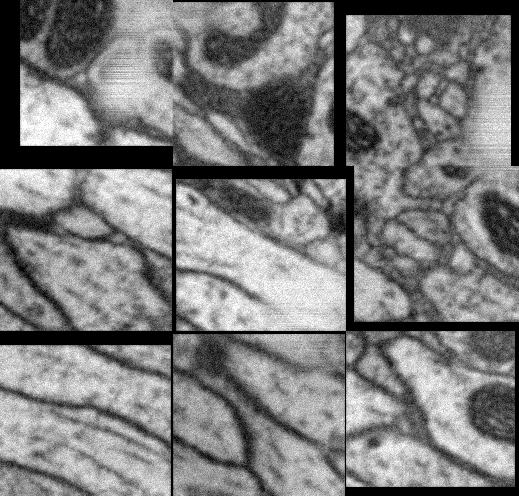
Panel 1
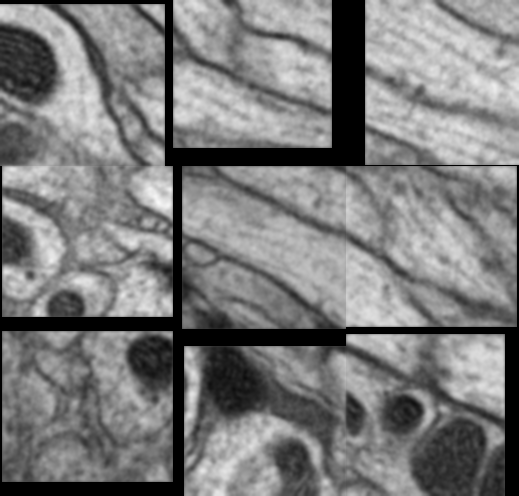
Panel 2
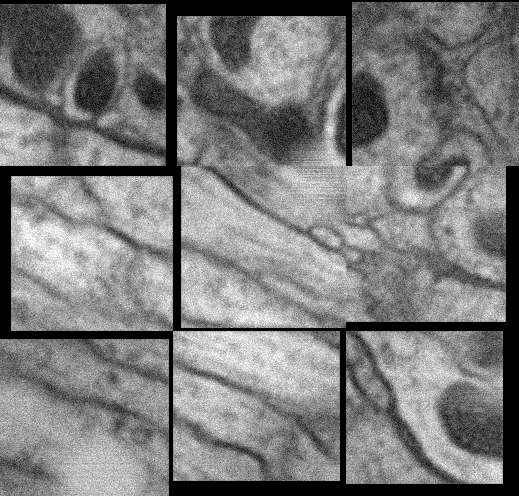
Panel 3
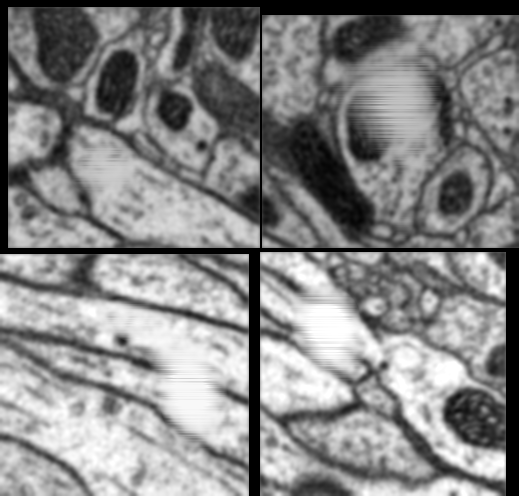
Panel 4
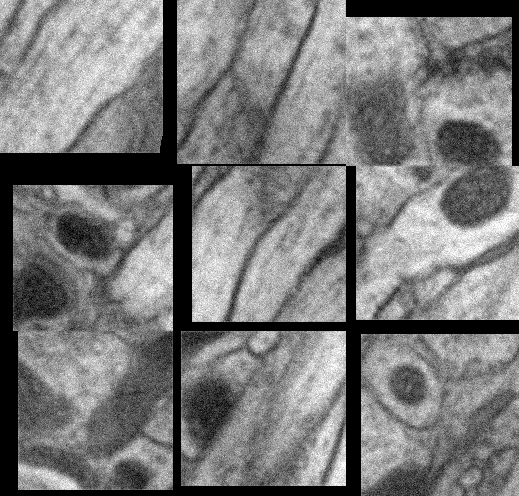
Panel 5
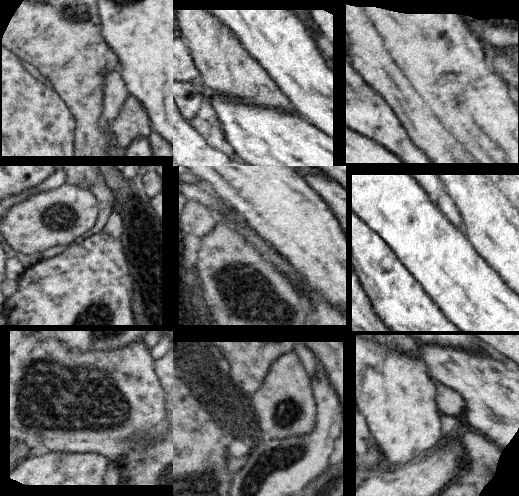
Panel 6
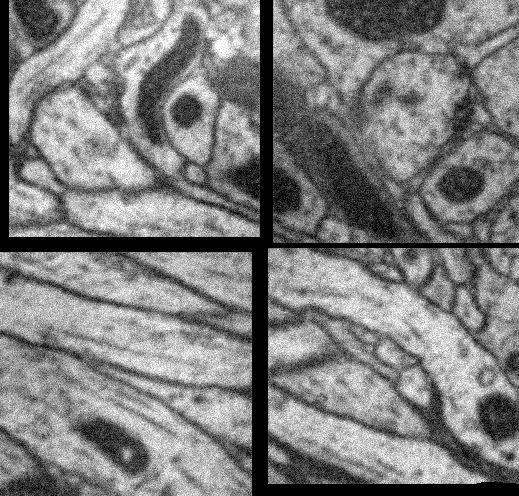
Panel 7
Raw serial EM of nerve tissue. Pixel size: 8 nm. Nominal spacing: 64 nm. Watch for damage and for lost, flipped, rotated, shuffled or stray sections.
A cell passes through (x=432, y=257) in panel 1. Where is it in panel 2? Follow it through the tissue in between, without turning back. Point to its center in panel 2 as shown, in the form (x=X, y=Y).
(x=131, y=239)

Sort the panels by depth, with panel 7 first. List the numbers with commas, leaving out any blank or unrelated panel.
7, 6, 5, 4, 3, 2, 1

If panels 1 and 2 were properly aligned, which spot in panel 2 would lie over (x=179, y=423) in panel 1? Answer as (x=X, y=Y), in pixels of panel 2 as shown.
(x=370, y=82)

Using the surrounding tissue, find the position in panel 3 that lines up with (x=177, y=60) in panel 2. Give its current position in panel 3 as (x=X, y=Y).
(x=324, y=419)

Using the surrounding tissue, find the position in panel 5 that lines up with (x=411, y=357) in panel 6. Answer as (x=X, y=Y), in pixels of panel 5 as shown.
(x=208, y=86)

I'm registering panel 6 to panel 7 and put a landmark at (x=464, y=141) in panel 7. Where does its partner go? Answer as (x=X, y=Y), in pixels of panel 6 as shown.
(x=39, y=250)

